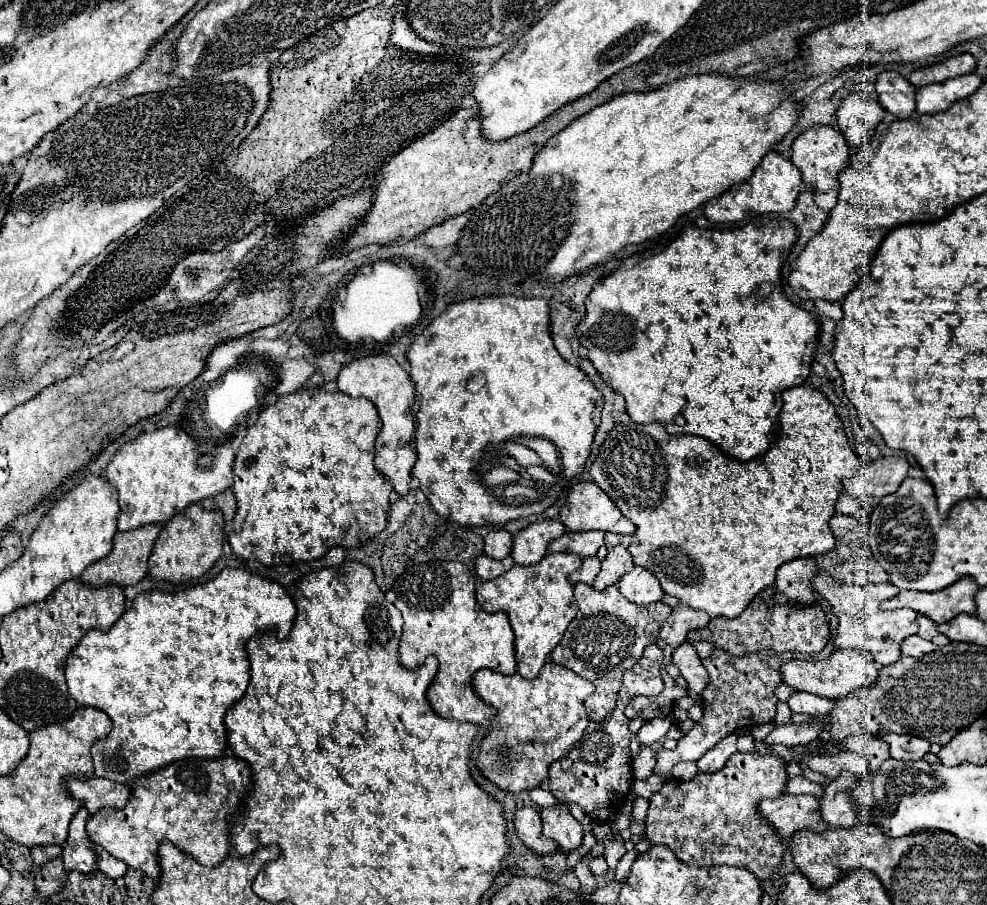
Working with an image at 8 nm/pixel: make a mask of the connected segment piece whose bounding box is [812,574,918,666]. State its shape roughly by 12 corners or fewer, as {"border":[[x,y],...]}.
{"border":[[812,584],[838,616],[836,650],[860,648],[878,666],[918,632],[914,610],[880,610],[886,584]]}

